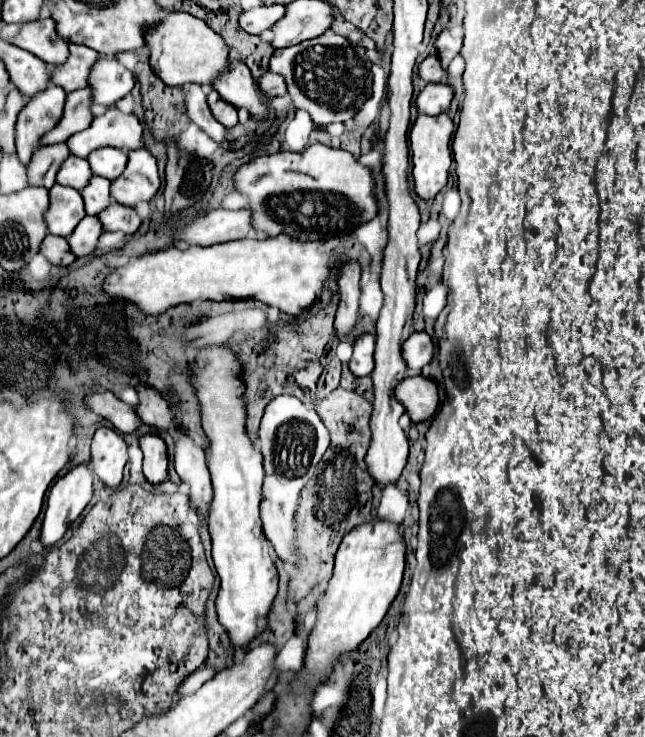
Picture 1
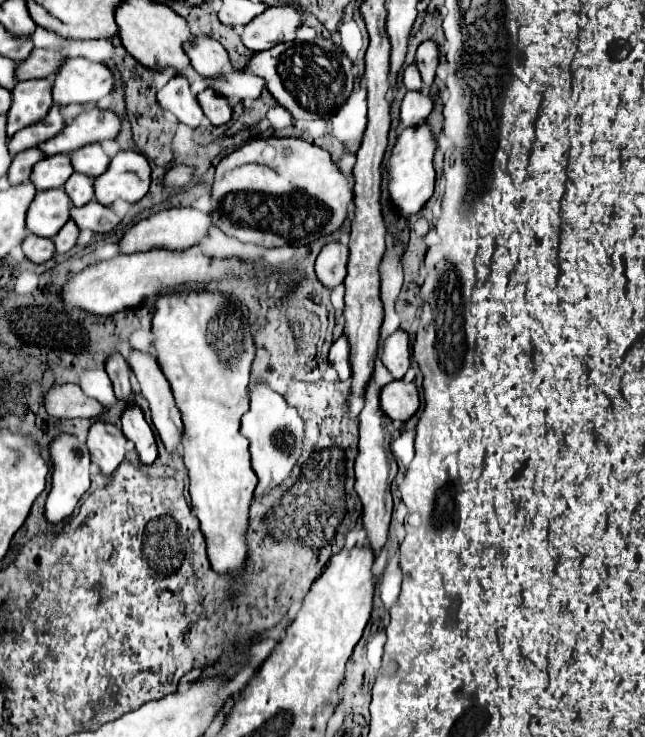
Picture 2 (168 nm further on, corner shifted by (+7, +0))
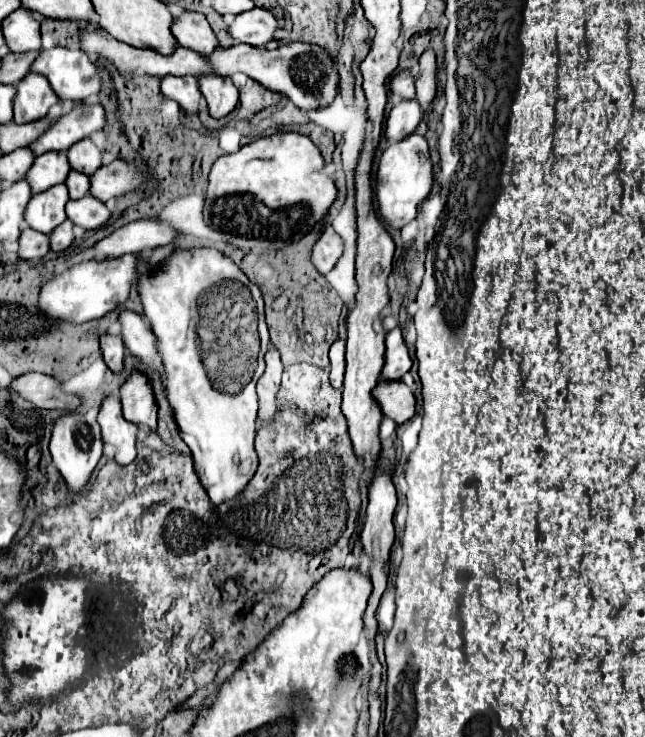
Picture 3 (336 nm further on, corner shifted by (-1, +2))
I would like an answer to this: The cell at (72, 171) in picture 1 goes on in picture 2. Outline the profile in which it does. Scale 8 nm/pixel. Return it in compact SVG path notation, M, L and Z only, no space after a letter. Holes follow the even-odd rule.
M51 155L41 163L35 163L31 183L35 183L37 189L57 189L65 185L73 171L69 155Z

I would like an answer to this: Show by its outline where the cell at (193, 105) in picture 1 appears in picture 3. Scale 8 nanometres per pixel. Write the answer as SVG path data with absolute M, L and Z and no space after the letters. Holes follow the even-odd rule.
M165 75L165 77L161 77L161 93L165 97L177 101L181 105L181 109L185 109L185 113L189 113L189 115L197 113L197 105L199 105L199 97L201 97L197 77Z

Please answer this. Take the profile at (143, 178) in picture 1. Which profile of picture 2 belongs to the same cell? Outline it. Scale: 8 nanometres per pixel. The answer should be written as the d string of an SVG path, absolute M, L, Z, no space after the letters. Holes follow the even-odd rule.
M119 151L105 175L95 179L95 201L111 205L117 199L137 203L147 195L151 183L151 167L145 155L137 151Z

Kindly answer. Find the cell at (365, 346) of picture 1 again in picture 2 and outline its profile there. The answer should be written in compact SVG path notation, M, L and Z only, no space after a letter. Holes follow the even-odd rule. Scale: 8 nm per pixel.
M341 335L331 351L329 351L329 363L331 367L337 371L339 379L341 381L347 381L351 377L351 363L349 363L349 355L351 355L351 349L349 349L349 339L345 335Z

